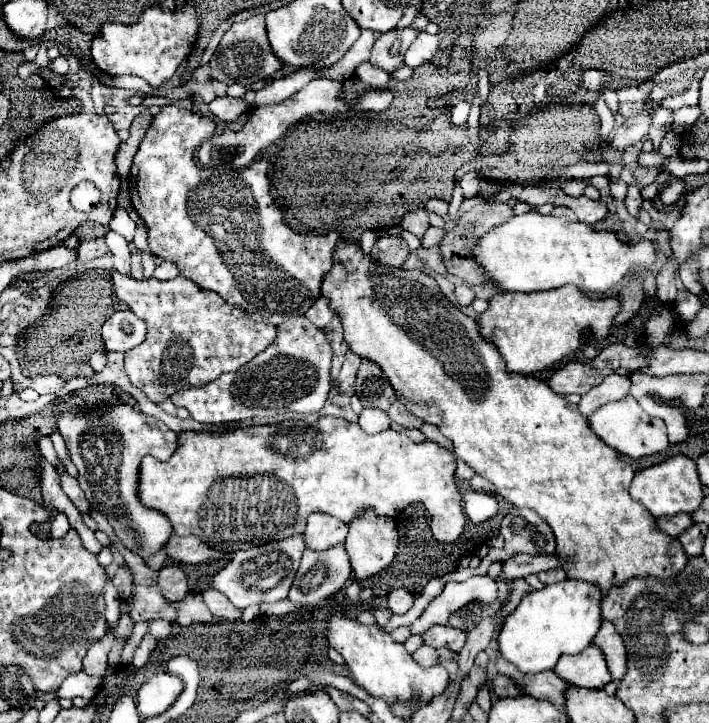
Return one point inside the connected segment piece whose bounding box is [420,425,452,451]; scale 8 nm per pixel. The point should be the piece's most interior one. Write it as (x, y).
(432, 432)

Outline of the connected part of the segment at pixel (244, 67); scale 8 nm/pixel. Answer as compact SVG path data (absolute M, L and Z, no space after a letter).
M258 13L246 21L234 23L226 35L222 37L212 61L210 61L210 69L212 69L212 77L220 83L232 85L244 85L250 87L252 83L266 79L266 77L274 77L280 69L284 67L284 63L272 53L272 47L268 43L266 37L266 27L264 27L264 15Z

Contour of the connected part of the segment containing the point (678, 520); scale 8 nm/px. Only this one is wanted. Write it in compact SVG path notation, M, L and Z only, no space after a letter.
M688 513L674 515L674 517L658 517L656 527L664 533L670 533L672 537L678 537L682 531L686 531L692 525L692 519Z

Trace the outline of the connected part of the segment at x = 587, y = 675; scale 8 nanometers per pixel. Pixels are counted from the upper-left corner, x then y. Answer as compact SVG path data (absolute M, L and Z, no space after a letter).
M590 645L582 649L582 653L560 657L554 671L566 681L578 687L604 687L612 681L610 671L606 667L606 659L600 647Z

